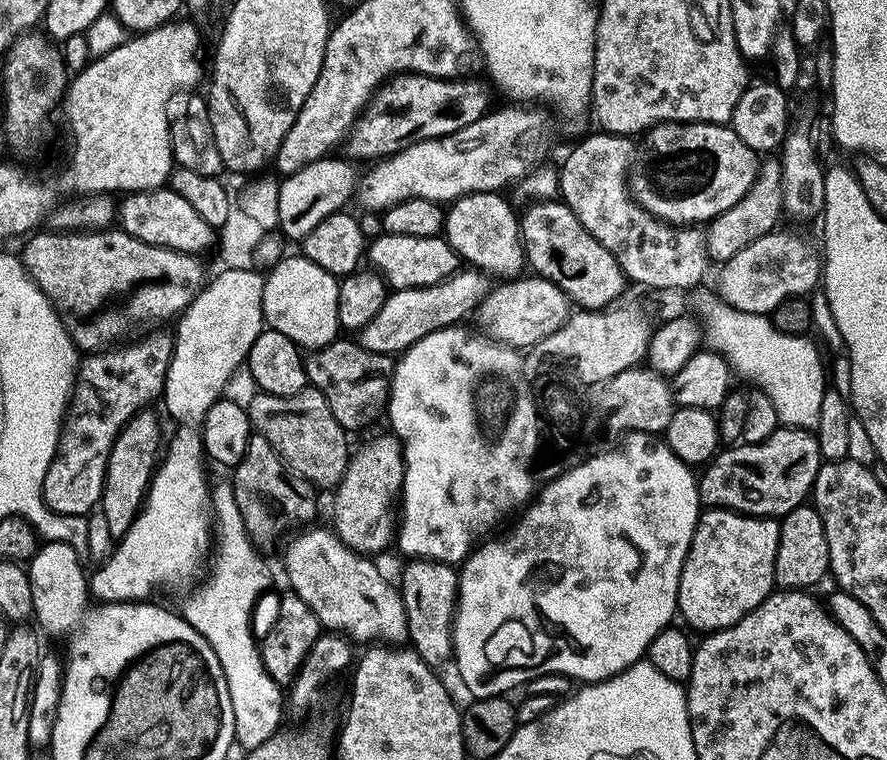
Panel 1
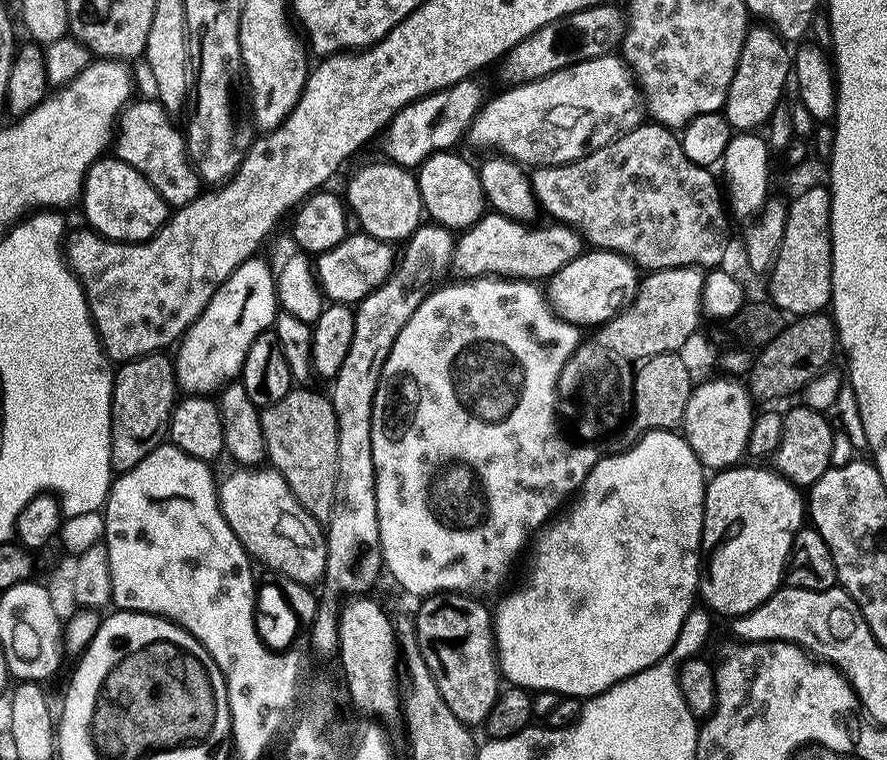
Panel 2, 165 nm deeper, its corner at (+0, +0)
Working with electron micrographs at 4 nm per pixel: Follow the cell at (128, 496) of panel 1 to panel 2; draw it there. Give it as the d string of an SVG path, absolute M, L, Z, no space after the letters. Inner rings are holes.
M151 352L123 361L112 378L112 467L117 473L130 470L157 446L165 443L168 420L178 399L176 366L171 355Z

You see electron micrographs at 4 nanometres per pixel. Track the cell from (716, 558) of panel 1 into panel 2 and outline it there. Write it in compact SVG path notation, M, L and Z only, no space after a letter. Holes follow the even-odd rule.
M747 464L717 471L713 475L716 477L713 480L711 477L704 486L704 529L700 543L704 546L716 545L709 552L707 549L700 573L698 596L703 607L717 617L735 618L746 614L762 606L766 598L781 588L788 567L790 546L806 524L805 493L771 467L755 468L754 465Z

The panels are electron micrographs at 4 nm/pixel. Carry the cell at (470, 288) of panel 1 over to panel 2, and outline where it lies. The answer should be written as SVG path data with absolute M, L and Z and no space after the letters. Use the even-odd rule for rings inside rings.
M495 210L485 211L477 224L473 224L472 227L463 229L459 233L452 250L451 271L453 273L456 271L460 275L457 277L460 278L503 276L513 280L547 281L558 270L562 270L562 266L566 266L566 262L574 262L574 258L578 258L580 253L585 251L586 244L575 227L559 222L540 223L515 220L509 216L503 216Z

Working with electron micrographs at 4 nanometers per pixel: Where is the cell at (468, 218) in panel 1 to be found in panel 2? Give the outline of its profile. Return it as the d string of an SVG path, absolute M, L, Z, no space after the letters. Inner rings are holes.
M445 150L427 157L418 168L418 179L427 219L441 228L463 230L479 222L486 211L486 201L477 165L455 154L455 151Z

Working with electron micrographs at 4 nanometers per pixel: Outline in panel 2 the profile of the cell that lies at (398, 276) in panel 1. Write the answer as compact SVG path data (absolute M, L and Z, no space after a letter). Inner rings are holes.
M353 231L334 250L319 253L314 260L316 281L323 295L333 304L355 306L365 300L378 286L392 276L398 259L398 252L389 241L368 236L362 231Z

